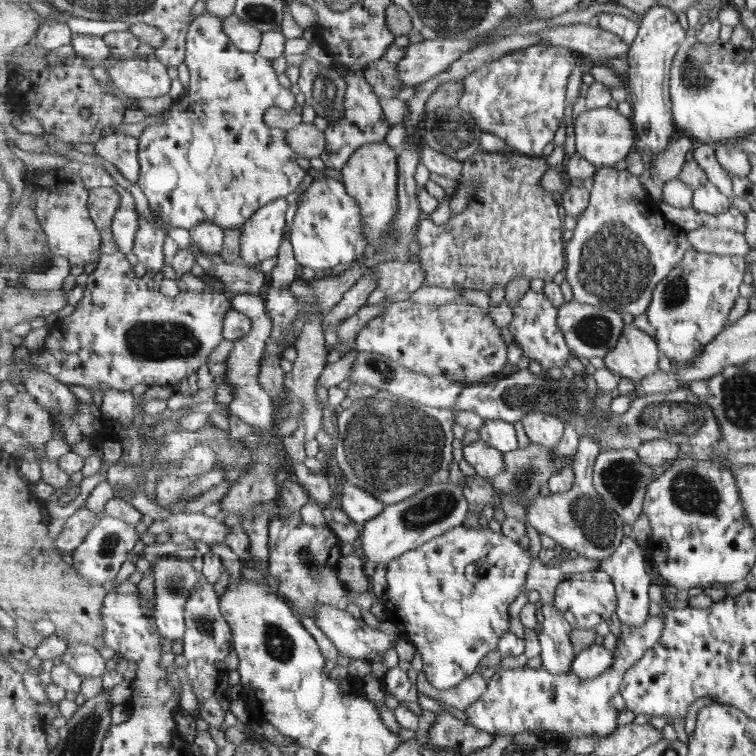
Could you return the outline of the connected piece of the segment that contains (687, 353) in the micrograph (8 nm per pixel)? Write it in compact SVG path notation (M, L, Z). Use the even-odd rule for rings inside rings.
M691 250L686 258L681 260L679 266L673 268L667 278L664 278L657 286L649 305L648 322L656 330L657 344L670 362L674 364L695 363L705 347L713 343L717 336L728 328L729 314L739 298L739 286L745 278L745 258L739 255L722 255L713 252L699 252Z

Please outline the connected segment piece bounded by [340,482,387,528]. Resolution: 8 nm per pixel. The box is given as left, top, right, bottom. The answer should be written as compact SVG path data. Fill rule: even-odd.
M349 482L343 484L340 502L342 509L359 528L378 517L387 508L387 504L379 502L369 492Z

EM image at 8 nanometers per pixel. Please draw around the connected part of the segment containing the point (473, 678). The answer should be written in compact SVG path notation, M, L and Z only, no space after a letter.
M422 669L417 673L416 685L420 692L437 701L445 702L448 706L455 706L460 711L466 711L489 689L489 680L485 680L481 673L473 673L463 683L449 690L437 689L425 677Z

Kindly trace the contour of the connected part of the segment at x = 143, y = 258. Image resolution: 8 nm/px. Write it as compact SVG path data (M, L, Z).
M140 216L140 231L137 232L133 253L137 256L137 260L147 268L149 274L165 266L163 244L168 237L165 232L156 224L149 222L147 218Z

